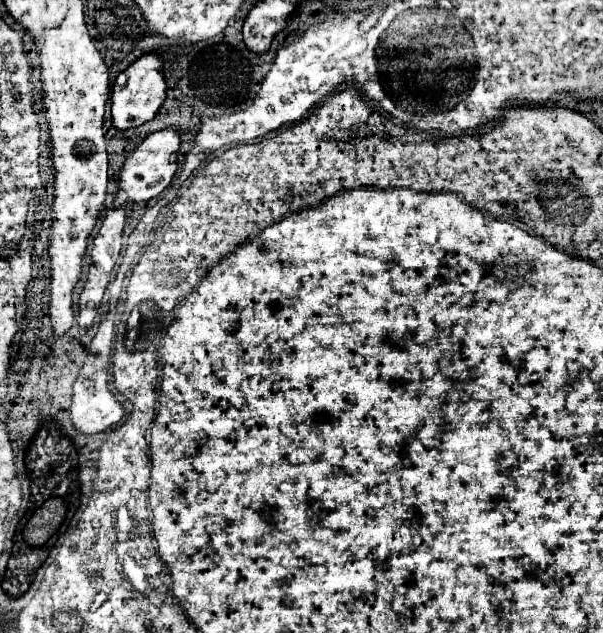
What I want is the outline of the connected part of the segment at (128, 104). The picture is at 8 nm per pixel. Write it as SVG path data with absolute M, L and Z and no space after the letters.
M143 54L137 58L127 70L123 70L111 90L111 116L113 124L119 130L127 130L133 126L141 126L147 120L153 120L159 108L167 98L167 82L163 72L163 58L159 54Z

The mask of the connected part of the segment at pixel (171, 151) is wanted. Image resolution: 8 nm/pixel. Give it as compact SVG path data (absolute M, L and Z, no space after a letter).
M163 128L159 132L151 132L135 152L131 152L123 164L119 176L119 192L115 198L115 206L125 206L125 202L143 202L153 196L159 196L173 180L177 170L177 156L181 146L181 132L177 128Z

